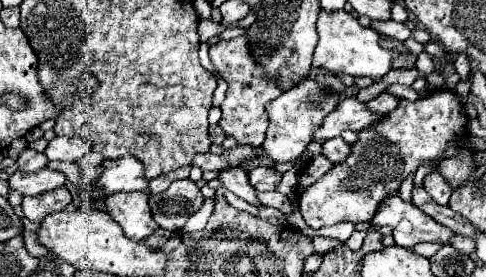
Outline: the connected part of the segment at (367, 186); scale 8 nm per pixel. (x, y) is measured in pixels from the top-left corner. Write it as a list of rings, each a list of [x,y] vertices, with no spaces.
[[[444,89],[434,91],[432,95],[418,99],[414,103],[402,99],[400,107],[396,107],[392,113],[388,113],[378,125],[358,133],[360,139],[352,145],[352,153],[348,155],[346,161],[336,163],[334,169],[330,169],[322,179],[318,179],[314,185],[310,185],[300,195],[298,205],[300,205],[302,219],[312,229],[336,225],[342,221],[348,221],[348,223],[370,221],[374,217],[374,211],[378,209],[378,203],[382,203],[382,199],[386,199],[386,195],[392,195],[394,191],[398,191],[400,183],[410,173],[414,173],[424,161],[432,161],[432,159],[442,157],[446,147],[458,143],[466,133],[466,125],[468,125],[468,117],[464,113],[464,107],[462,107],[460,99],[450,91],[444,91]]]

